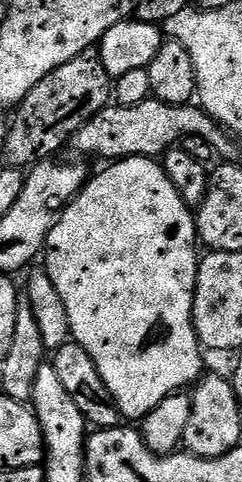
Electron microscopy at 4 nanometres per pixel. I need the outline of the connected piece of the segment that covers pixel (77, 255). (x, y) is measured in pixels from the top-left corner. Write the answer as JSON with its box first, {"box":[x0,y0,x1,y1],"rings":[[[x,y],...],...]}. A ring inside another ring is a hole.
{"box":[42,158,206,420],"rings":[[[121,158],[105,166],[108,167],[97,178],[96,175],[89,177],[80,195],[64,209],[59,218],[53,221],[48,242],[42,251],[42,266],[47,270],[50,280],[54,280],[54,288],[58,288],[62,304],[66,304],[66,316],[70,316],[72,329],[71,341],[77,342],[79,346],[86,348],[86,352],[90,352],[90,360],[94,360],[102,380],[106,380],[106,388],[110,388],[110,396],[114,396],[121,415],[125,419],[142,420],[151,410],[158,408],[158,404],[162,404],[166,396],[183,391],[199,382],[206,370],[203,358],[205,355],[202,353],[200,341],[196,339],[196,329],[192,323],[198,265],[196,220],[193,211],[189,210],[182,200],[182,196],[178,196],[178,188],[170,184],[170,176],[166,176],[163,165],[157,159]]]}

